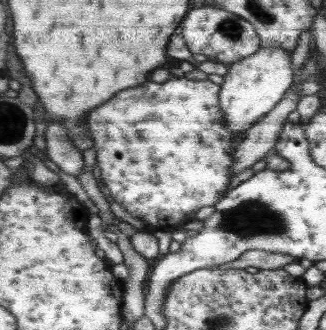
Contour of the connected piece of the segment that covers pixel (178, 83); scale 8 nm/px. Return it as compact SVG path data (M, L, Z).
M169 78L163 84L147 82L145 86L123 90L89 114L92 148L96 152L102 182L111 192L111 200L125 208L129 216L143 222L148 231L159 230L165 224L184 226L193 220L197 210L215 206L223 194L229 192L233 154L240 139L223 125L219 92L219 84L208 79Z

